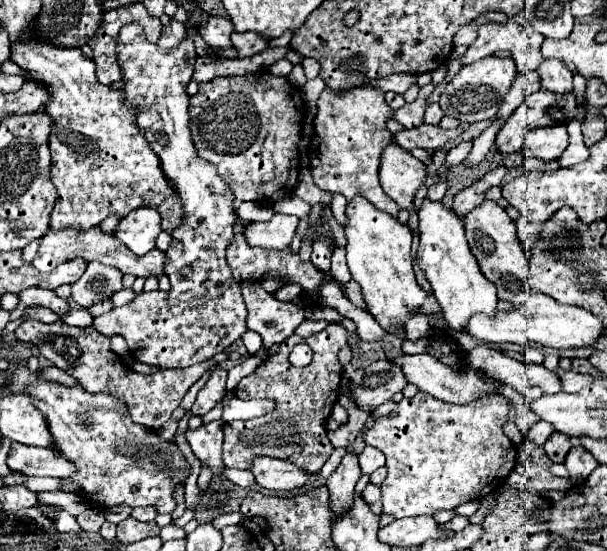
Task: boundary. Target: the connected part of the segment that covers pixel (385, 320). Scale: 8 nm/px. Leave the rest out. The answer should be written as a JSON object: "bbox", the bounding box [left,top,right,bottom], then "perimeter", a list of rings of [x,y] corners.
{"bbox":[345,197,443,333],"perimeter":[[[355,197],[347,205],[345,235],[347,235],[347,265],[351,269],[351,275],[361,285],[367,311],[387,333],[391,333],[393,327],[405,327],[407,317],[415,313],[439,315],[439,317],[443,315],[433,293],[427,293],[417,285],[411,265],[413,235],[407,225],[401,225],[397,219],[391,219],[383,211],[371,207],[367,199]]]}

